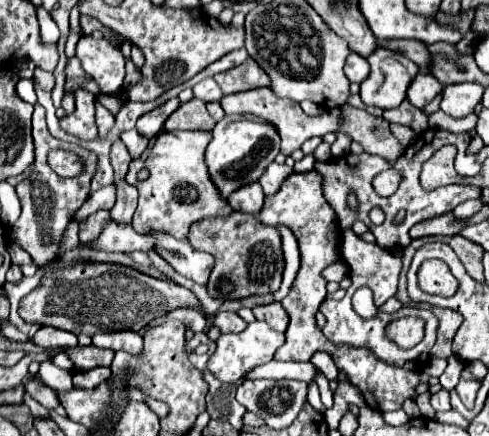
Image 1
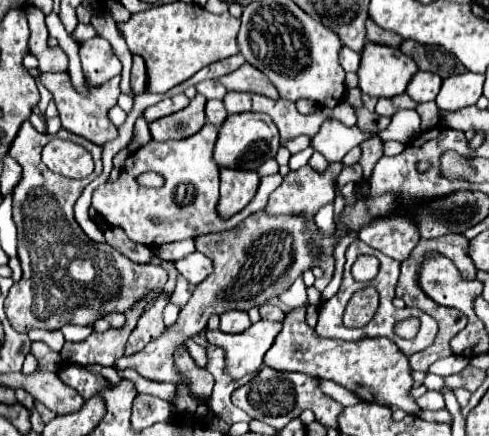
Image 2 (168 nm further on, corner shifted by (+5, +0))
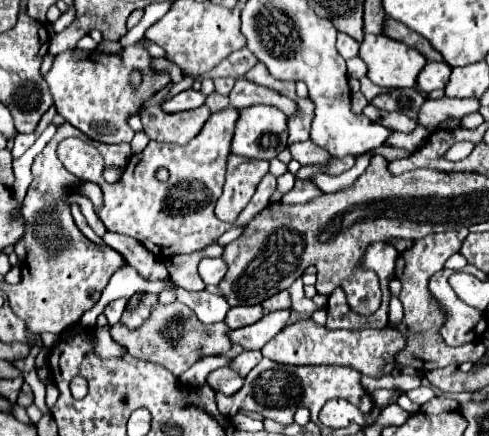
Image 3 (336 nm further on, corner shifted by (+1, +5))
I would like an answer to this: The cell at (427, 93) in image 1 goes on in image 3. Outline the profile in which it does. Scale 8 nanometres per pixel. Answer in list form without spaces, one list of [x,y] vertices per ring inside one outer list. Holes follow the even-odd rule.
[[[428,62],[420,76],[418,76],[418,86],[424,90],[424,92],[432,92],[436,88],[444,88],[450,80],[450,72],[452,68],[444,62]]]

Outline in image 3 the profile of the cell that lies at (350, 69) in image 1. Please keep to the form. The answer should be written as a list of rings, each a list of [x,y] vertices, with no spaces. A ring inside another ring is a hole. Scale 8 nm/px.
[[[338,32],[338,42],[336,42],[336,48],[338,48],[338,52],[340,52],[346,60],[348,60],[348,58],[358,56],[360,44],[358,44],[358,42],[354,42],[350,36],[346,36],[346,34]]]

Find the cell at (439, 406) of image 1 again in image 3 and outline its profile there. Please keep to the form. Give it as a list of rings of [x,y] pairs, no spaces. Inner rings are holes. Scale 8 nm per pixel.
[[[420,386],[420,388],[416,388],[416,390],[406,392],[406,396],[408,396],[414,404],[422,406],[422,404],[426,404],[430,398],[434,398],[436,394],[434,394],[434,390],[432,390],[432,388],[428,388],[428,386]]]

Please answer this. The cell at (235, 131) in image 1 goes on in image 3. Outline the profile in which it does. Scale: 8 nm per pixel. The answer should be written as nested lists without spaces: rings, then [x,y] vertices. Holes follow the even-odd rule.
[[[250,106],[240,112],[232,152],[246,158],[272,160],[288,144],[288,118],[274,106]]]

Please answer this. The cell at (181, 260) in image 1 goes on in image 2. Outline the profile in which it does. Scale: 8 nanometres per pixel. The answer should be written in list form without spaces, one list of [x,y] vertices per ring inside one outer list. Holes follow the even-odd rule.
[[[194,251],[194,253],[190,253],[186,259],[176,261],[174,267],[176,267],[192,285],[198,285],[198,283],[202,283],[202,281],[210,275],[212,261],[210,261],[206,255]]]

